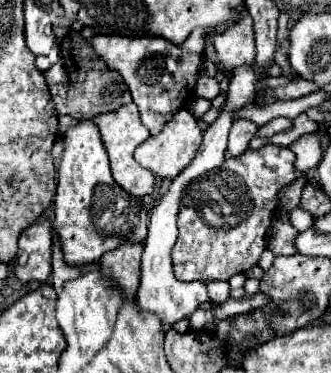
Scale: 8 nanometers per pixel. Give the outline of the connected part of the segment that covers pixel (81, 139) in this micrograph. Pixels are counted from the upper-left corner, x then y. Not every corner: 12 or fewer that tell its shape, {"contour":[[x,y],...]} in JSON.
{"contour":[[91,121],[65,133],[53,229],[67,265],[145,243]]}

